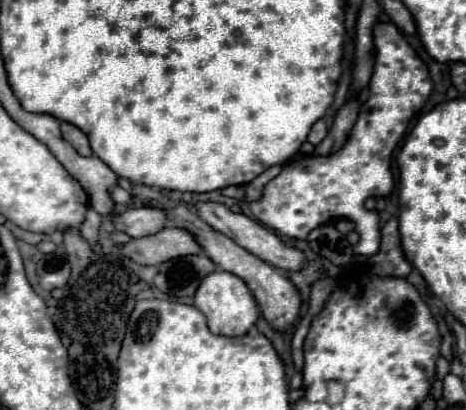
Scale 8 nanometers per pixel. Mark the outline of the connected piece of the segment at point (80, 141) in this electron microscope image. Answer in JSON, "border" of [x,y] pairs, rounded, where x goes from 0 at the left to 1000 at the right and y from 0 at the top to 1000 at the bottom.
{"border":[[[131,298],[131,317],[135,317],[135,337],[144,337],[144,346],[152,346],[152,356],[174,376],[174,380],[195,380],[195,361],[191,361],[191,341],[187,332],[157,302],[148,298]]]}

